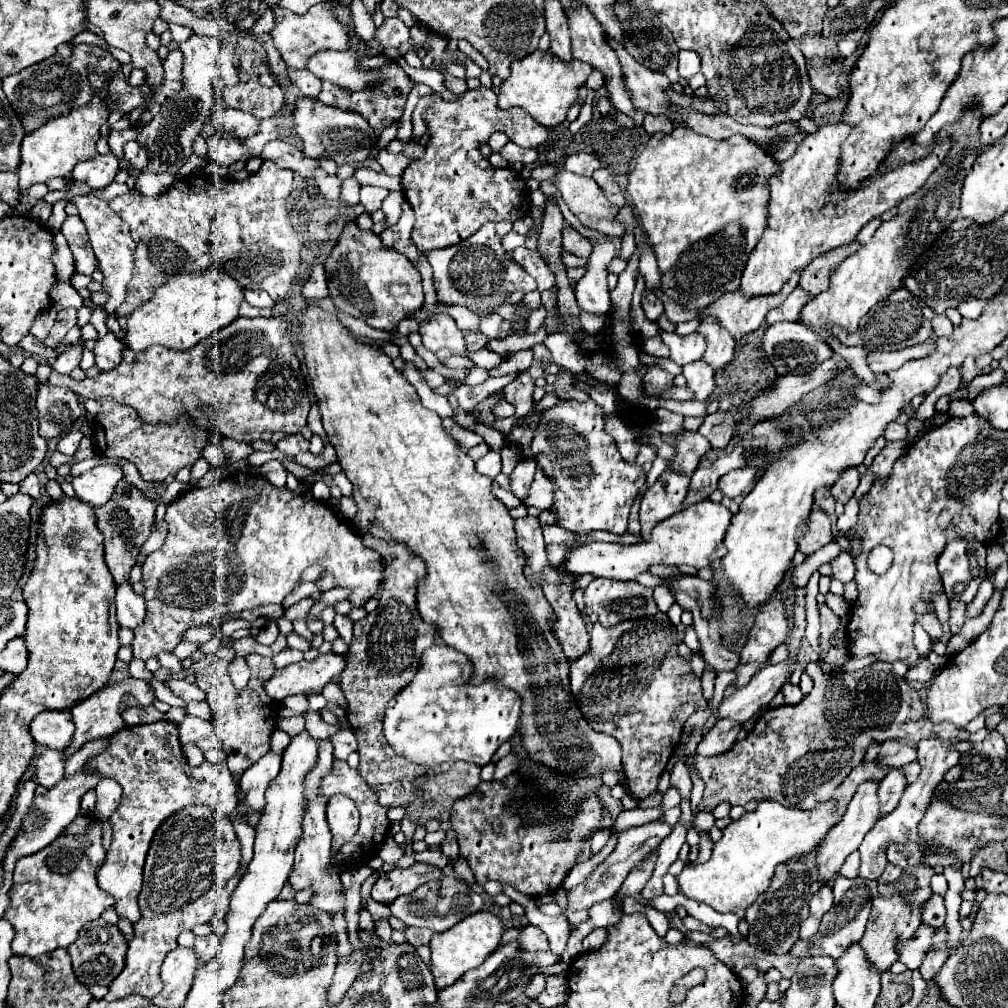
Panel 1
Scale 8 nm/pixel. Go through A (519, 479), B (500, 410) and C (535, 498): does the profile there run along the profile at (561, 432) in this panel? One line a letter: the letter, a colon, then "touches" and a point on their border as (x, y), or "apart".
A: touches (536, 462)
B: apart
C: touches (552, 484)

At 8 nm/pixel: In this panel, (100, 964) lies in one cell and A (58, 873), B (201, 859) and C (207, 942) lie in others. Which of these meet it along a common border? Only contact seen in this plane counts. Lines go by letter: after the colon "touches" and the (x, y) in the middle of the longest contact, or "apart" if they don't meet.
A: touches (81, 928)
B: touches (123, 966)
C: apart

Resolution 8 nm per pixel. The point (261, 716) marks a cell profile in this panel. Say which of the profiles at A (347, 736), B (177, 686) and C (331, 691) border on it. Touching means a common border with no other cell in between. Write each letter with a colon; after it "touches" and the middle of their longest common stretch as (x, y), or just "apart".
A: apart
B: touches (201, 689)
C: apart

